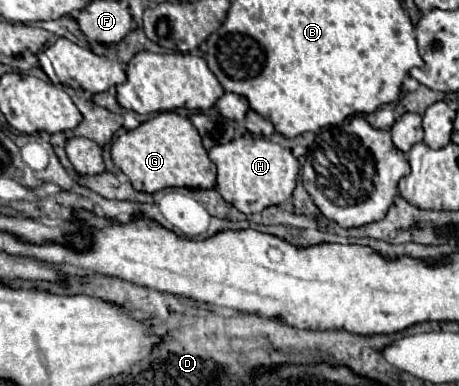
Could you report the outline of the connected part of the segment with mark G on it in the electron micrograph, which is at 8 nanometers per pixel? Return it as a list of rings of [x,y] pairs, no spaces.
[[[161,112],[159,116],[139,124],[135,130],[121,134],[111,148],[115,166],[131,180],[135,190],[157,192],[163,188],[213,188],[215,164],[209,160],[201,144],[201,136],[189,118],[175,112]]]

